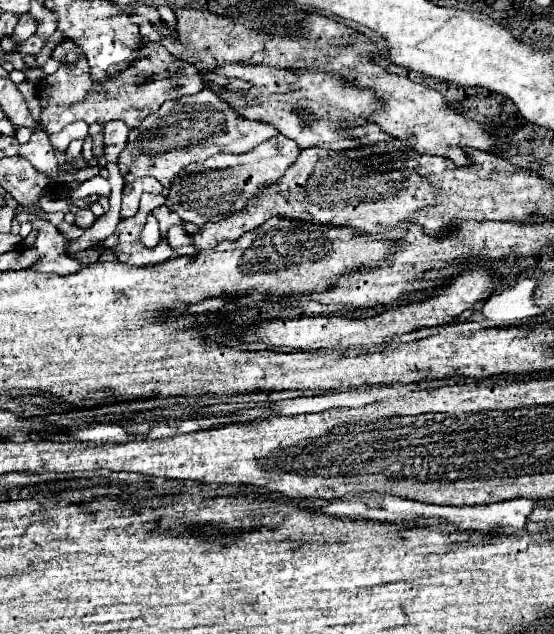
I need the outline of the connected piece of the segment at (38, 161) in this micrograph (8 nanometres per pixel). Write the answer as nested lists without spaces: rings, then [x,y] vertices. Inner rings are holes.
[[[35,130],[31,134],[31,140],[21,146],[19,154],[26,158],[37,172],[47,172],[48,188],[60,189],[55,185],[57,184],[57,178],[59,178],[59,166],[57,166],[53,146],[51,146],[51,142],[47,138],[47,132]]]

